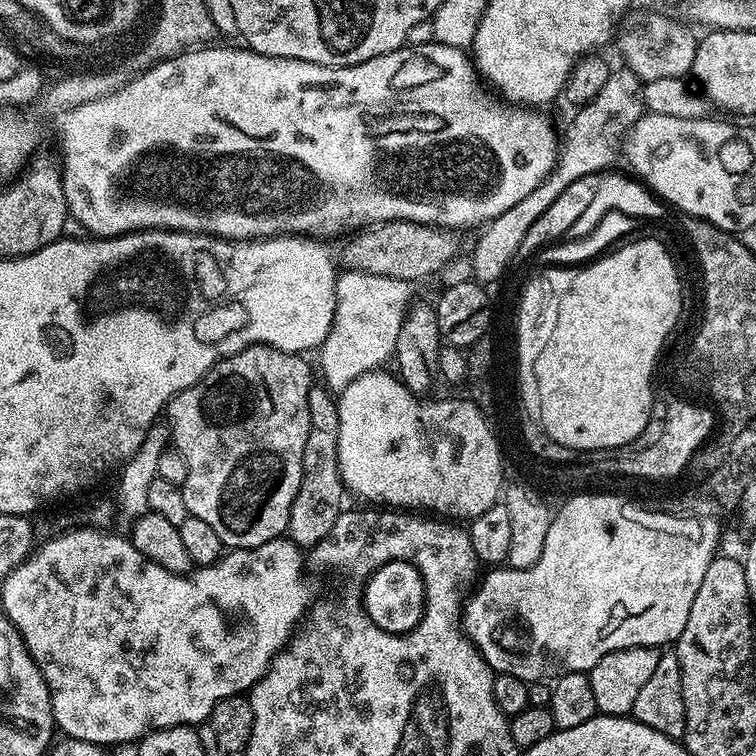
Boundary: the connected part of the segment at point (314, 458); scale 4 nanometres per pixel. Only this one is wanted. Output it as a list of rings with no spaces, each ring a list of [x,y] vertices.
[[[313,386],[308,389],[310,428],[304,447],[304,476],[292,492],[292,505],[286,517],[286,536],[301,546],[317,544],[338,522],[345,507],[346,489],[340,471],[336,468],[336,426],[338,416],[334,396],[327,387]]]

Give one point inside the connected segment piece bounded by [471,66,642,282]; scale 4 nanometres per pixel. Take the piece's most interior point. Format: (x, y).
(593, 139)

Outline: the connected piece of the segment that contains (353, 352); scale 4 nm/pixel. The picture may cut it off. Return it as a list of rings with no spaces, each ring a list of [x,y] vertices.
[[[344,270],[337,275],[332,325],[318,349],[329,389],[345,388],[354,377],[383,369],[387,365],[384,363],[393,359],[396,331],[405,307],[404,288],[399,280],[369,272]]]

